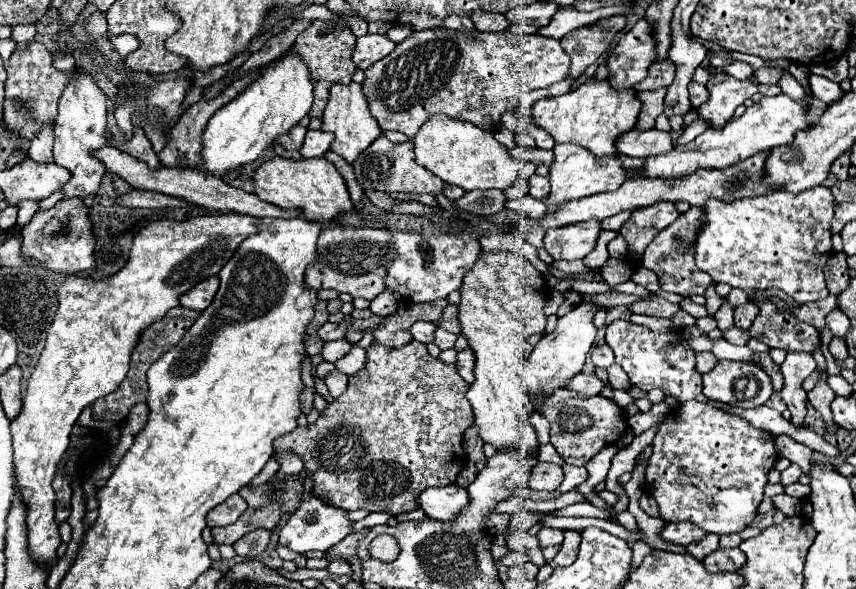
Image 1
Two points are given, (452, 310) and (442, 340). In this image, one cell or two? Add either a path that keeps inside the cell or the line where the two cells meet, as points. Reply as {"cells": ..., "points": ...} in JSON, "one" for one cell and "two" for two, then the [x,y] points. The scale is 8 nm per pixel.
{"cells":"two","points":[[438,328],[442,327],[443,329],[446,329],[447,331],[450,331],[451,333],[454,333],[457,336]]}

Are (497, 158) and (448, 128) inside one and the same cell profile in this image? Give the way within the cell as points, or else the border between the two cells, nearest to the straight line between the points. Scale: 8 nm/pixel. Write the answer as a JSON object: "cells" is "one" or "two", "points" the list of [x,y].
{"cells":"one","points":[[471,146]]}

